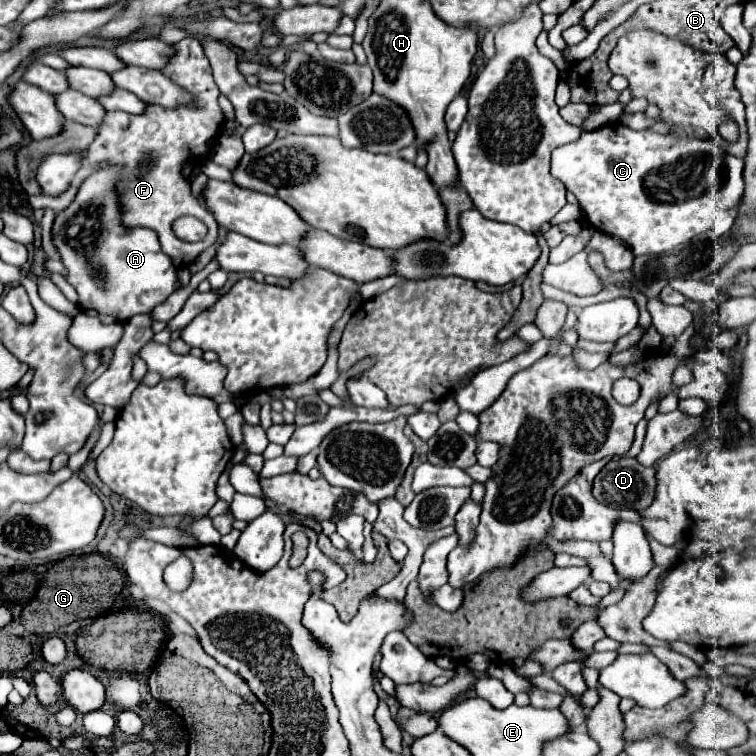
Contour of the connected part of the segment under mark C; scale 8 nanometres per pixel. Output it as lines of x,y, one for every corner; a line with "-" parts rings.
620,122
602,126
592,132
582,132
576,142
570,142
552,152
552,174
566,184
578,198
586,218
600,230
610,232
630,244
634,256
664,254
678,244
688,242
696,234
710,228
716,210
732,208
742,196
744,160
728,154
712,140
690,140
674,134
658,134
654,130
636,132

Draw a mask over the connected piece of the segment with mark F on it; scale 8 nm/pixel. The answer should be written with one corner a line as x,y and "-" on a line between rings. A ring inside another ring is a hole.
184,38
172,44
174,54
168,64
160,70
174,84
192,94
194,104
178,108
162,108
158,104
148,104
144,114
128,112
106,112
104,120
98,124
94,142
88,146
90,162
108,160
110,164
122,164
120,176
120,200
122,200
122,220
124,226
146,226
152,228
162,244
162,250
172,256
176,266
192,264
200,252
212,246
218,238
218,224
212,220
210,212
202,208
198,198
192,194
188,180
182,176
182,164
186,160
204,160
208,158
210,148
220,132
224,122
222,110
218,106
218,86
214,84
210,60
204,54
204,48
196,38
-
182,216
194,216
202,220
208,228
208,234
200,242
180,240
172,226
174,220

